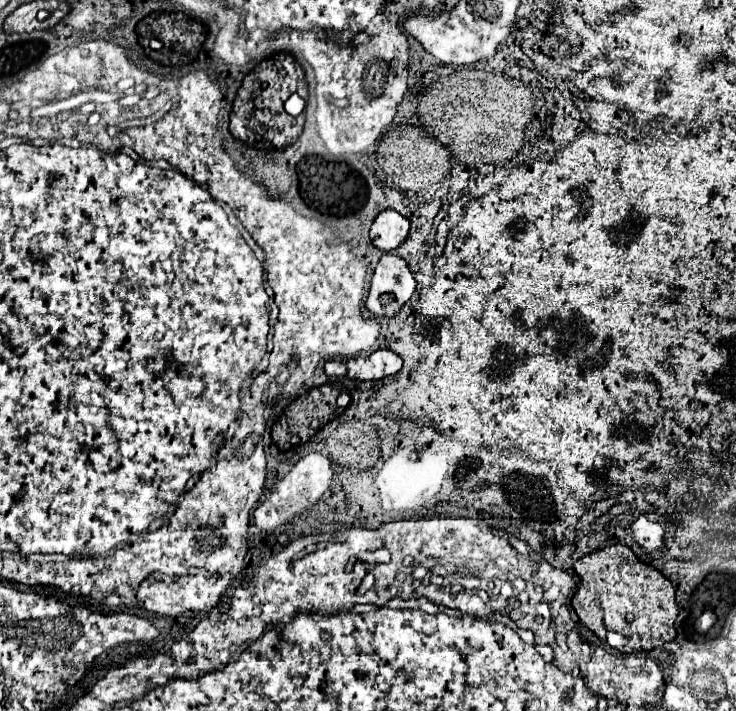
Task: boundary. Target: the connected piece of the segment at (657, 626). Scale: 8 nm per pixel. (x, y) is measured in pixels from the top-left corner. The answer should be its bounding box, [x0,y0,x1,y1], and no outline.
[571,544,679,652]

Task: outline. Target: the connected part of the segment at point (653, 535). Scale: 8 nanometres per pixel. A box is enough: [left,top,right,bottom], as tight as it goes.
[631,516,665,552]

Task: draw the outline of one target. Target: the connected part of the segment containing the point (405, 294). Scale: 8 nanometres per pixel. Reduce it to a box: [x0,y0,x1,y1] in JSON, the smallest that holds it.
[367,252,415,318]

